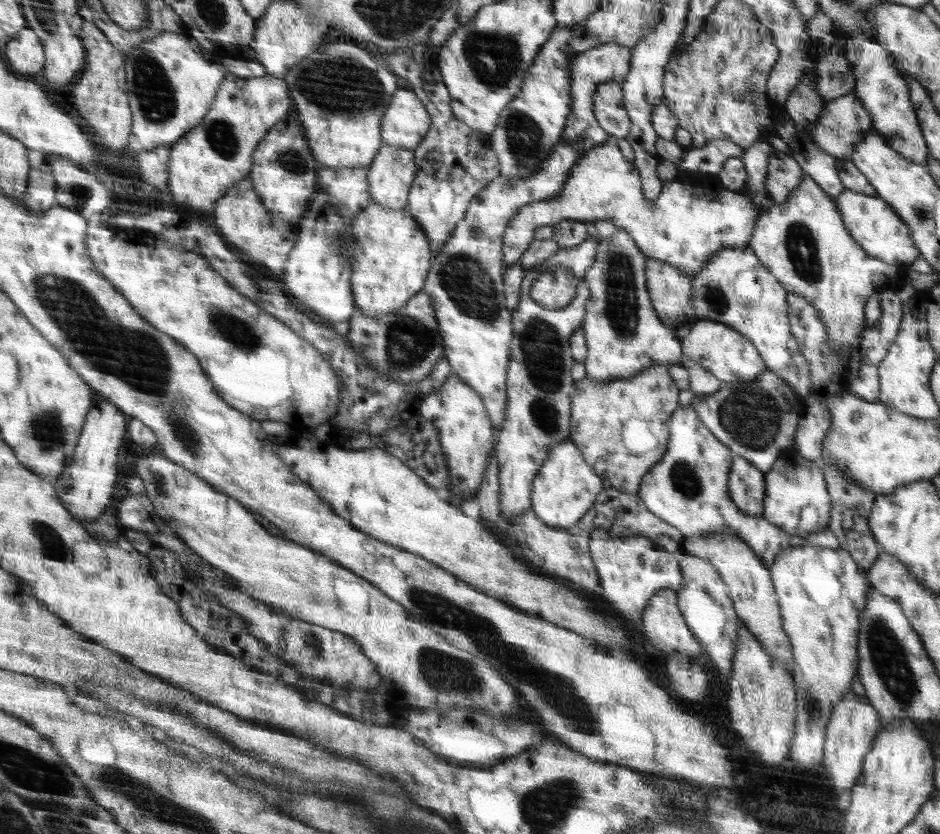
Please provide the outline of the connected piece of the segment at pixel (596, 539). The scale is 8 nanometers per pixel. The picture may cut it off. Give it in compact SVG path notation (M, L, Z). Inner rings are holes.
M594 529L590 542L591 558L594 560L599 582L602 584L601 596L608 608L622 620L638 622L643 620L644 609L659 590L672 589L681 592L684 574L679 566L678 556L664 550L652 539L643 536L616 537L604 529Z

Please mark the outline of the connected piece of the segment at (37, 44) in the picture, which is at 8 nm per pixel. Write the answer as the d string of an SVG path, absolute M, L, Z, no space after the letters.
M28 26L10 42L8 62L15 72L24 76L36 76L44 72L47 65L47 49L40 35Z

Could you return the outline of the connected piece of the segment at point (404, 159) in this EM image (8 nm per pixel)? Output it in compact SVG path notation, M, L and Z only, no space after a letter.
M384 144L366 176L371 202L390 209L406 209L417 172L415 151Z

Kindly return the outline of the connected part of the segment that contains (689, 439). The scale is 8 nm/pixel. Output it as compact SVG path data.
M692 405L680 406L670 421L670 442L667 453L658 465L644 476L637 496L644 501L652 514L675 526L684 538L704 537L710 533L732 531L739 535L769 569L775 559L790 547L820 546L838 549L839 540L835 533L821 530L820 533L791 535L775 523L768 522L762 515L747 515L732 501L728 491L728 472L734 452L718 438L699 418Z

